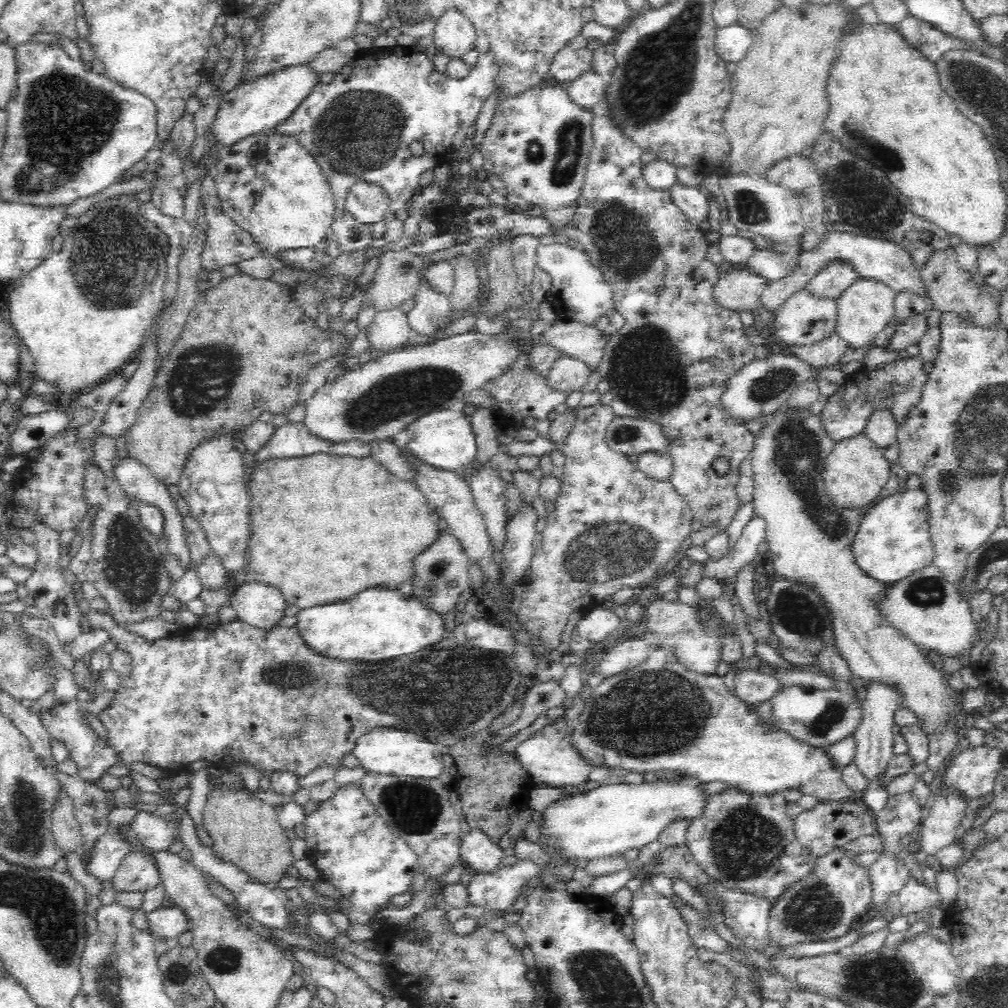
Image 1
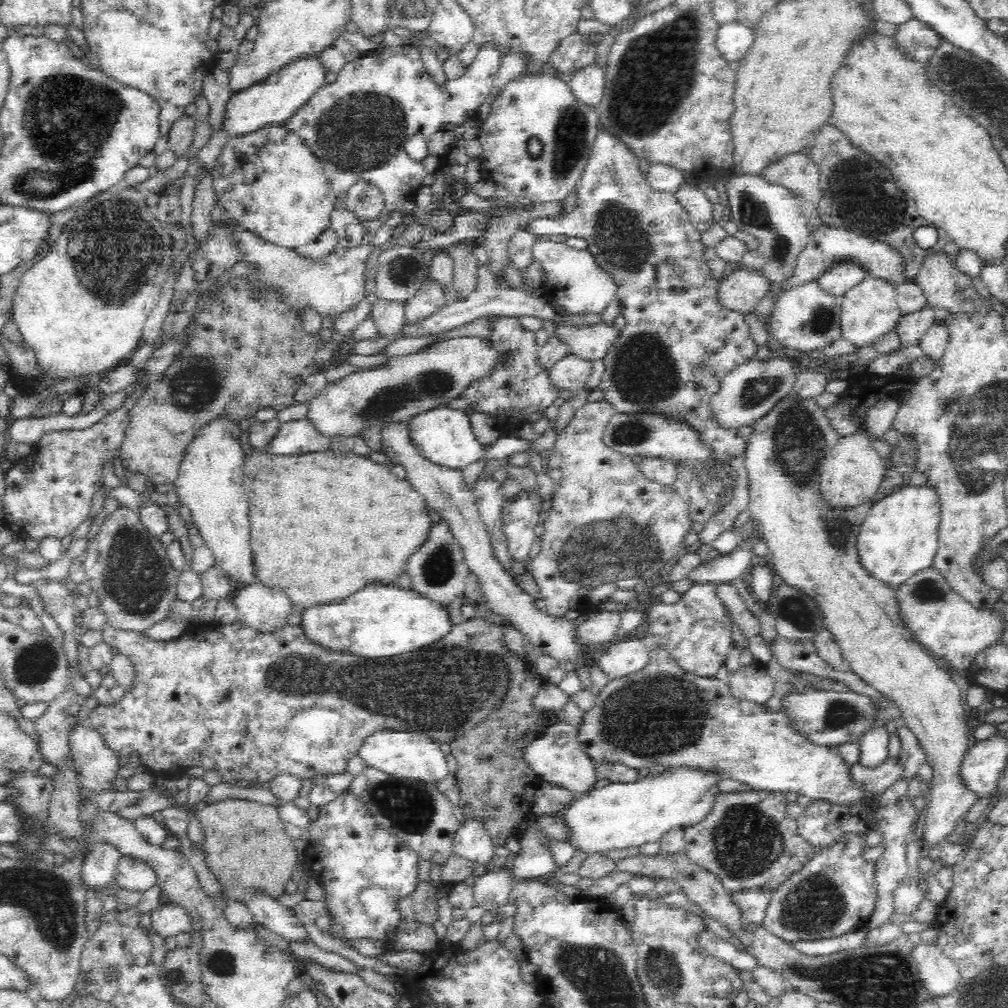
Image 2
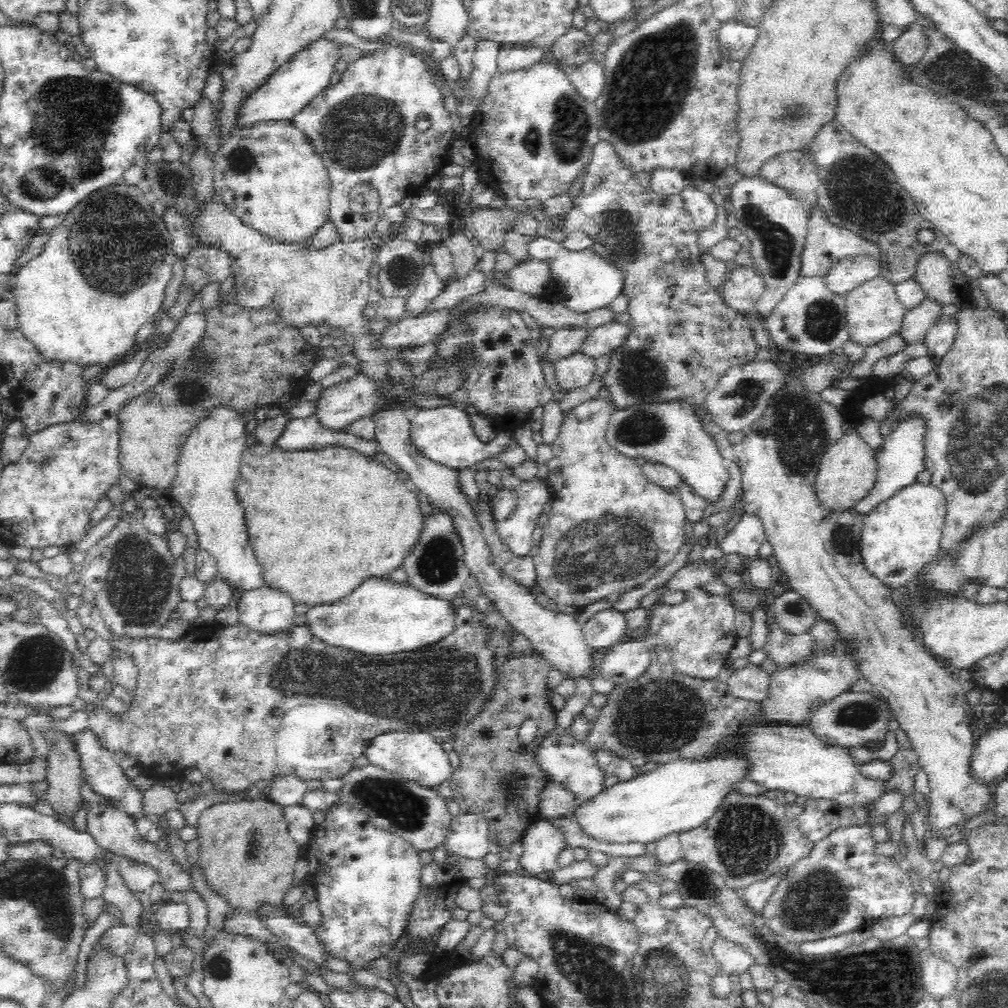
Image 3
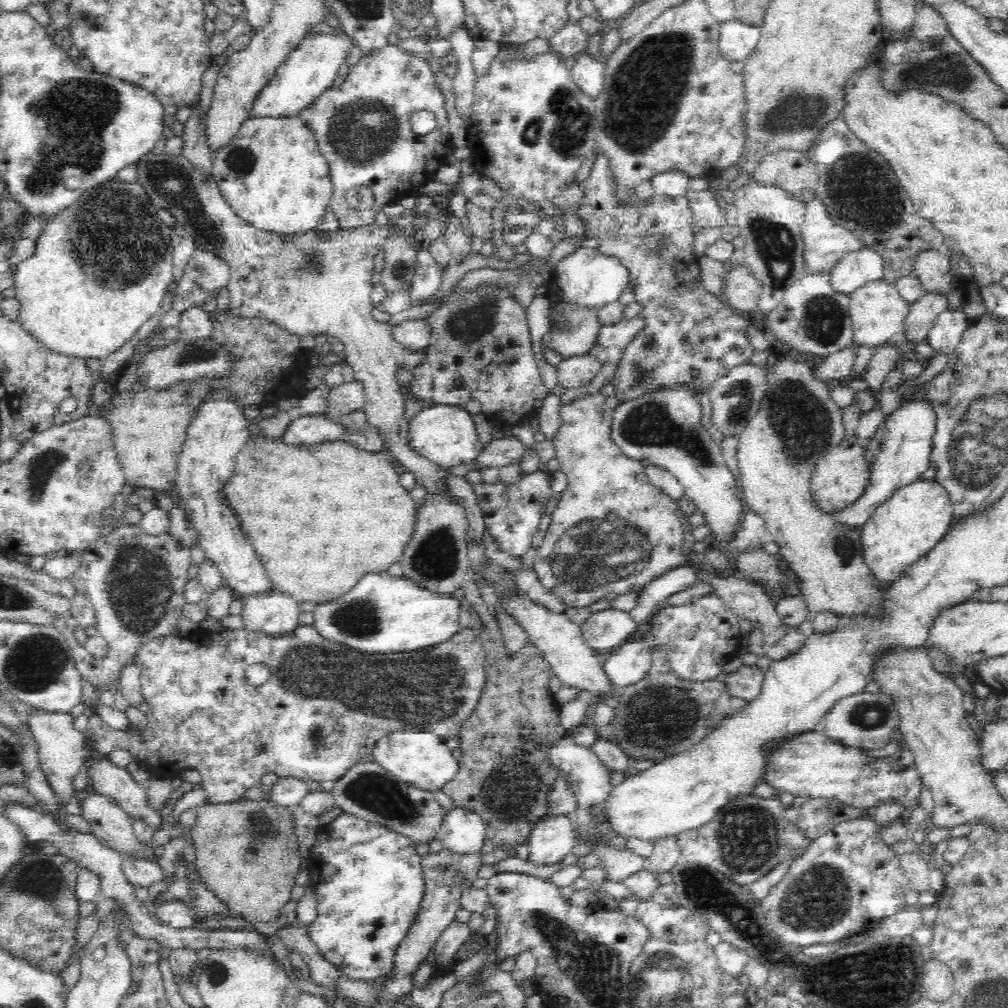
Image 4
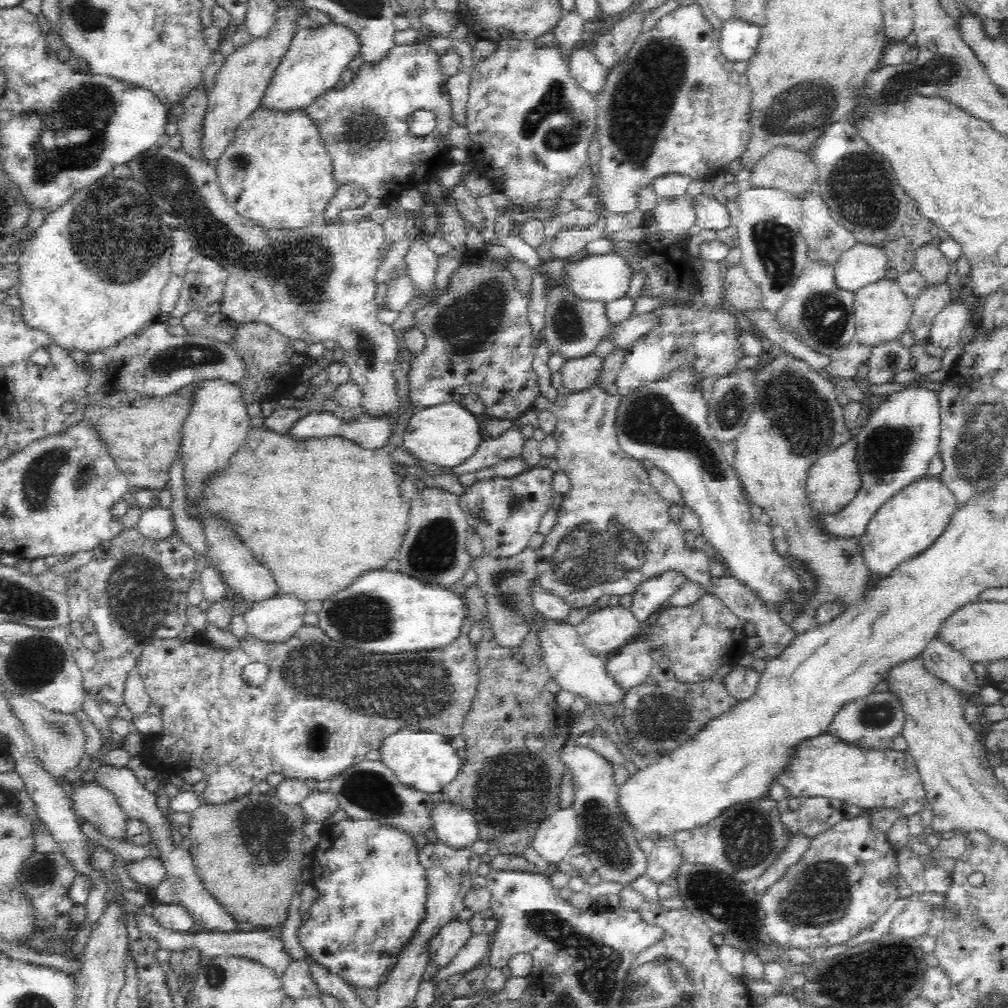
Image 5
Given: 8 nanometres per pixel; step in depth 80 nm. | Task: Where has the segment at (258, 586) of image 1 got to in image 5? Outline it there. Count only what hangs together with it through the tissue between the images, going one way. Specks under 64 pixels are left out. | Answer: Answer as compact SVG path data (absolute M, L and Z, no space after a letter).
M290 594L254 602L243 614L247 635L270 645L285 644L305 625L306 612L304 601Z

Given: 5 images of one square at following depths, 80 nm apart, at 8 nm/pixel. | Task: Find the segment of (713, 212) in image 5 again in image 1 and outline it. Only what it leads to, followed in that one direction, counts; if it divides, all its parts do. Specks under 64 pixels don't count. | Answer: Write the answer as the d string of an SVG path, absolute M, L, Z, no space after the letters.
M678 182L668 192L671 194L672 201L678 205L693 225L705 226L710 204L707 195L700 191L700 187L683 185Z

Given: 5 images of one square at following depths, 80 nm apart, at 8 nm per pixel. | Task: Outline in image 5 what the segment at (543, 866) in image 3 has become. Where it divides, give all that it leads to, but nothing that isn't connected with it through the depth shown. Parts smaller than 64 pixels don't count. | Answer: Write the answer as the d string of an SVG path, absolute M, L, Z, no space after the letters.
M571 806L553 812L536 830L532 847L552 865L568 859L578 832L576 811Z

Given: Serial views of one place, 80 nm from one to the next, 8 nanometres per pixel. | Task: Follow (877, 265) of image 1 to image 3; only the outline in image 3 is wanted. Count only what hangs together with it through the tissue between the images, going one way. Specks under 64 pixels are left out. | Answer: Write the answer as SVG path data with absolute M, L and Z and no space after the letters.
M814 203L809 210L806 223L805 247L801 256L800 274L802 277L821 276L825 277L827 272L838 261L847 256L857 254L874 255L880 261L877 246L868 239L854 234L854 231L839 227L826 218L824 211L820 209L818 203Z

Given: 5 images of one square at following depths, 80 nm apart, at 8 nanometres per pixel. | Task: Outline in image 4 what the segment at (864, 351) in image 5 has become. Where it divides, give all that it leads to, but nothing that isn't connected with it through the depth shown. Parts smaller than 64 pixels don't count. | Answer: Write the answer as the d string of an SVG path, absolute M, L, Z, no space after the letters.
M853 340L846 348L825 357L818 368L814 369L814 375L824 382L850 376L854 370L856 352L858 344Z

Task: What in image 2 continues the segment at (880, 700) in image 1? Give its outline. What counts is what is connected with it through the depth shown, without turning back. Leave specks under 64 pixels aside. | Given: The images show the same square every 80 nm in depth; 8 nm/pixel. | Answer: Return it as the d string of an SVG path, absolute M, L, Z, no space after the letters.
M883 717L878 718L876 728L866 732L860 740L858 745L860 747L859 763L866 766L876 766L882 764L886 760L887 752L889 751L889 733L886 731L886 721Z

